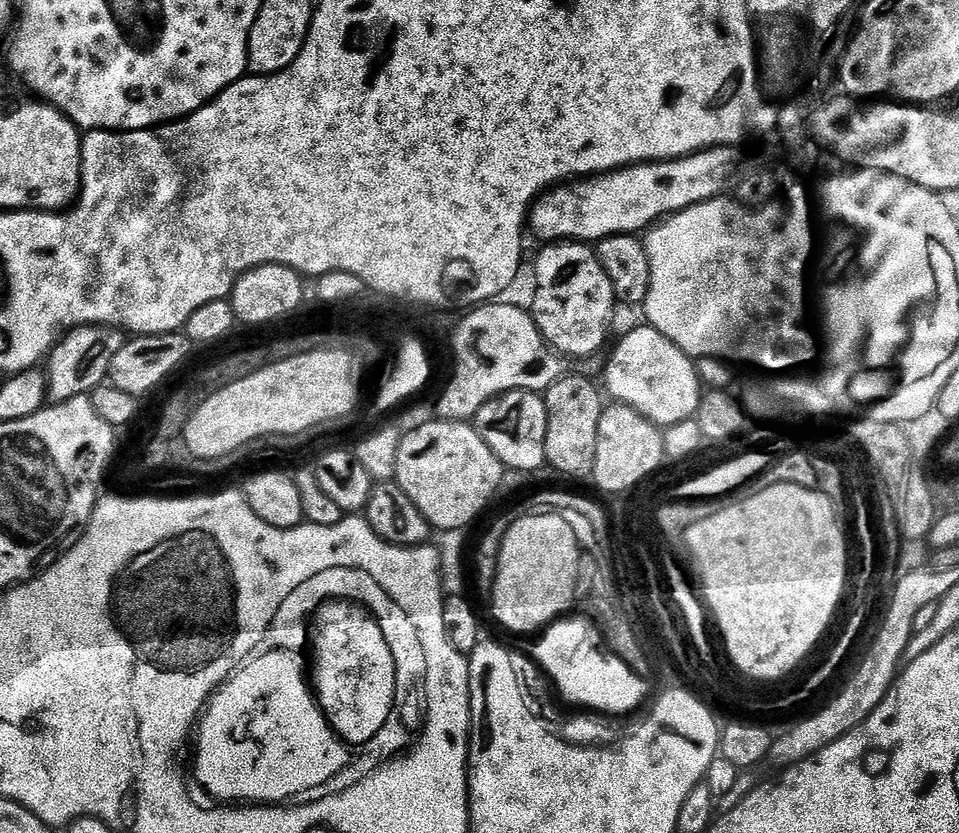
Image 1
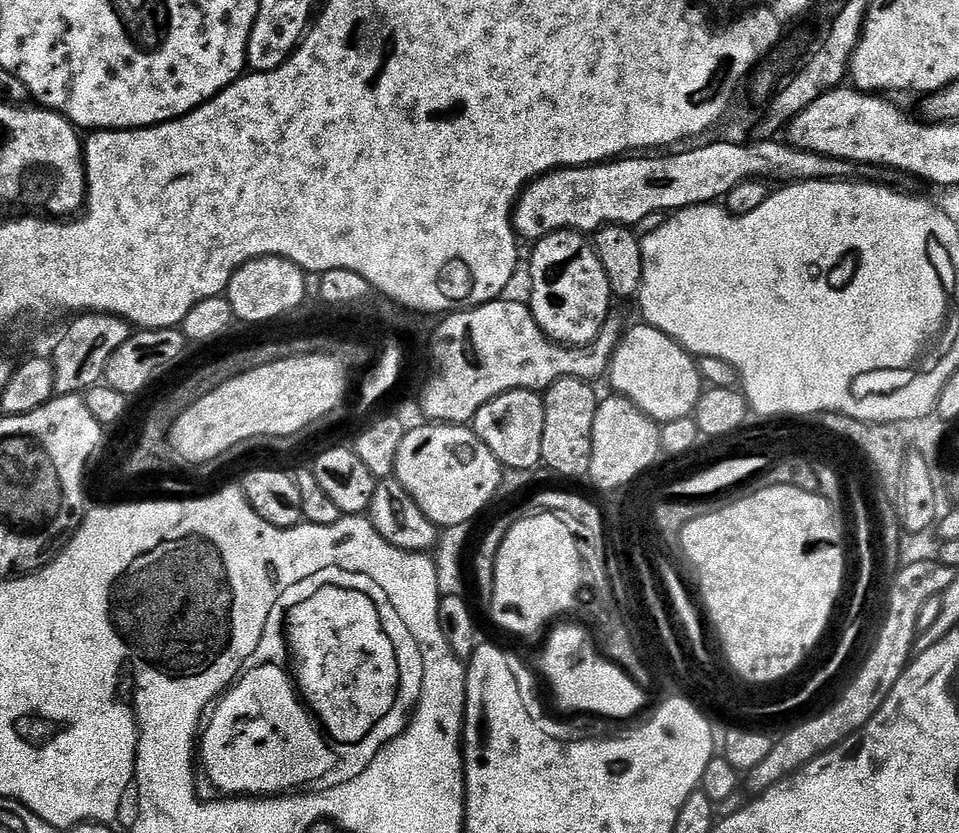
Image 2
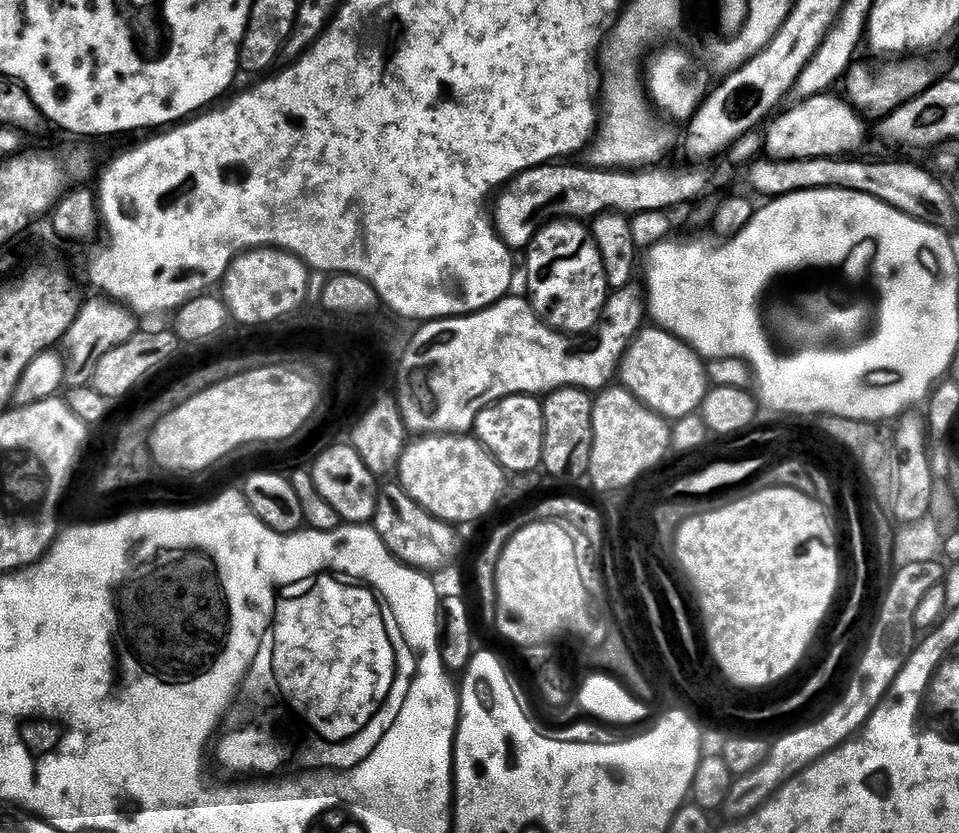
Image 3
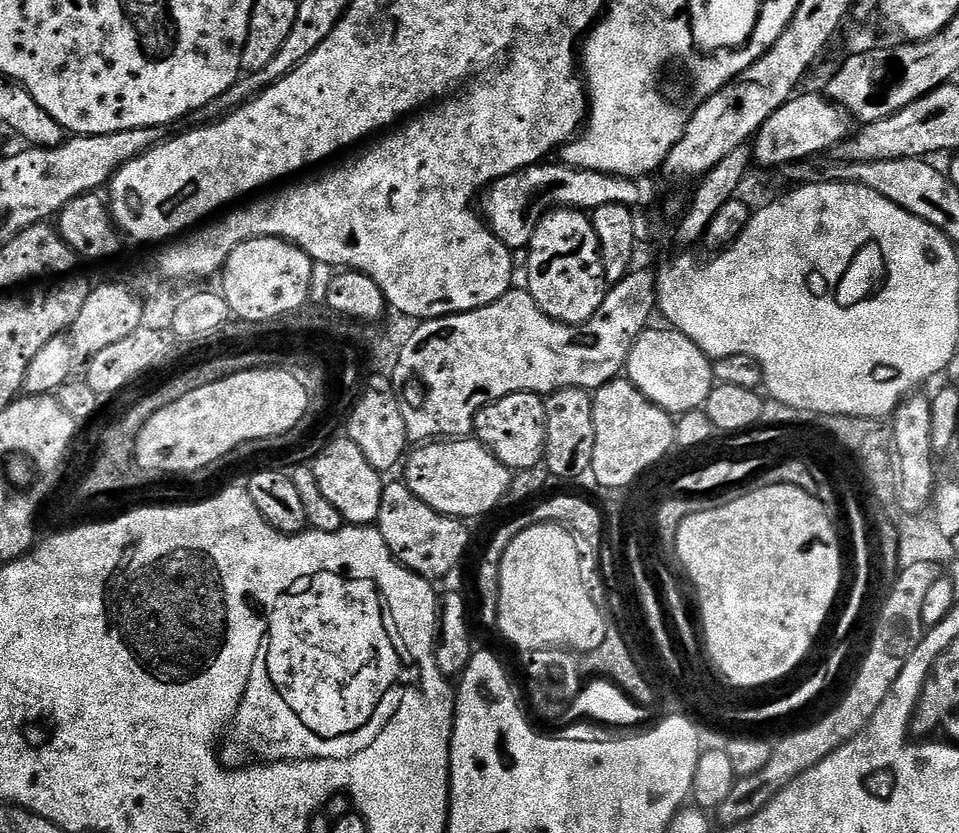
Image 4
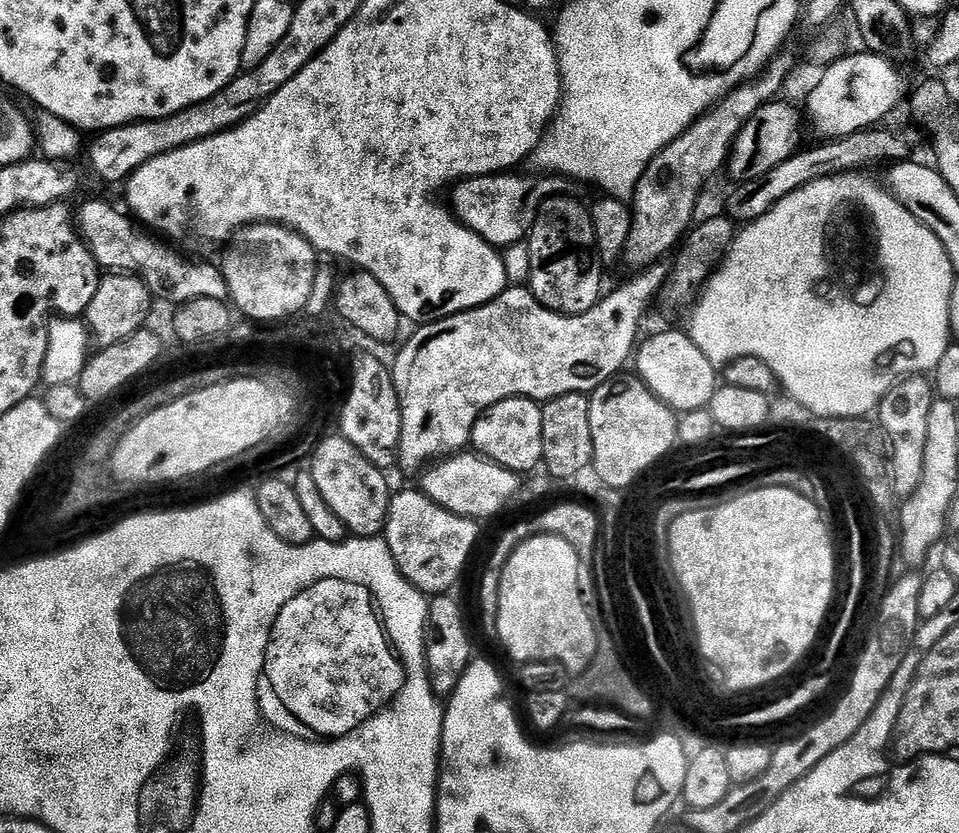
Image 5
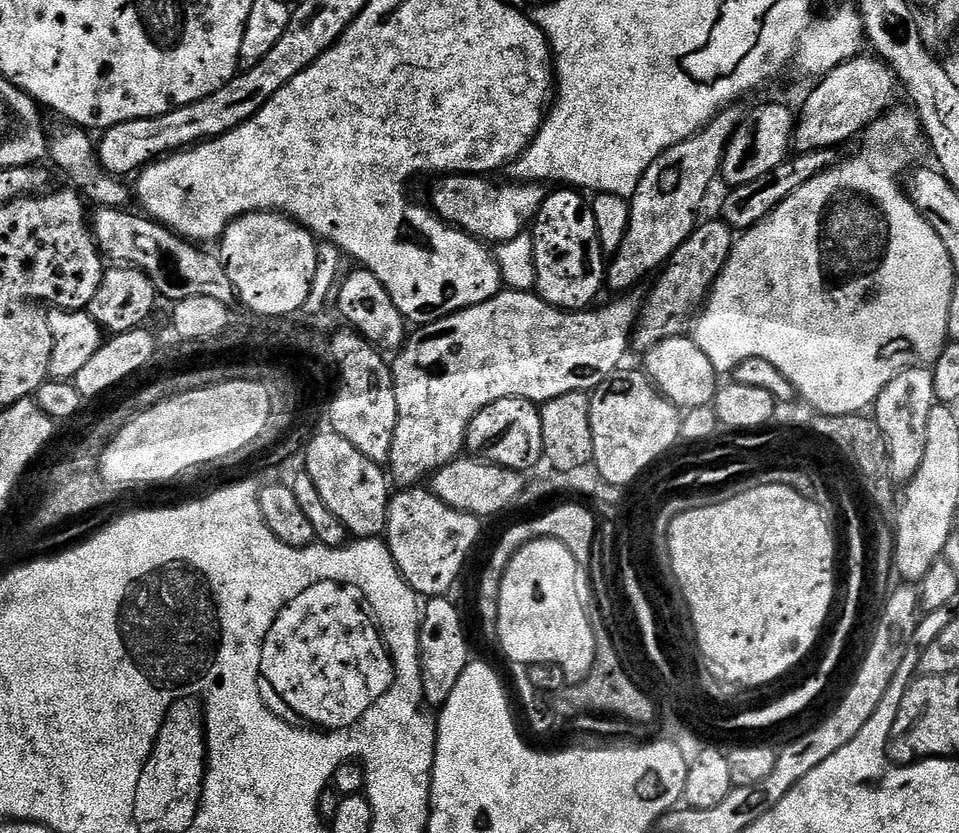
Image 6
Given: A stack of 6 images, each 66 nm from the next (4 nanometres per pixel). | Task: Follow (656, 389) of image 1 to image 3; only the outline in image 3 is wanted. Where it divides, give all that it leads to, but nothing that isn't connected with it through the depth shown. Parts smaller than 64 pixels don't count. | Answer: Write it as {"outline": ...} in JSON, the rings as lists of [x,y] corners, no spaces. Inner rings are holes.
{"outline":[[[655,326],[645,327],[632,339],[618,365],[618,380],[647,408],[672,422],[699,413],[710,391],[705,361],[689,344]]]}

